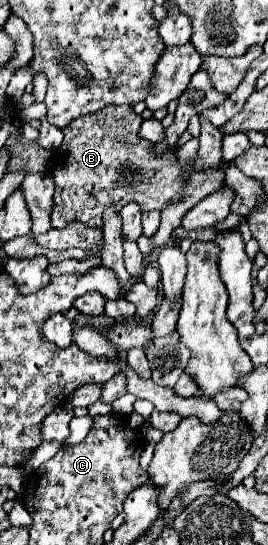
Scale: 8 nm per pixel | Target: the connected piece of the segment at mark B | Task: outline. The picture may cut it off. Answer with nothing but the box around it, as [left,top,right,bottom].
[50,107,222,229]

